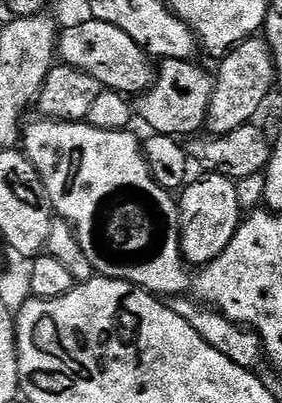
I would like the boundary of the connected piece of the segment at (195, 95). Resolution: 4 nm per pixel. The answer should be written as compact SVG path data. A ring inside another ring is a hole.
M165 58L158 63L151 85L138 99L139 106L137 102L138 121L140 118L148 126L148 131L172 136L191 136L204 127L213 78L197 63L198 61L186 58Z

